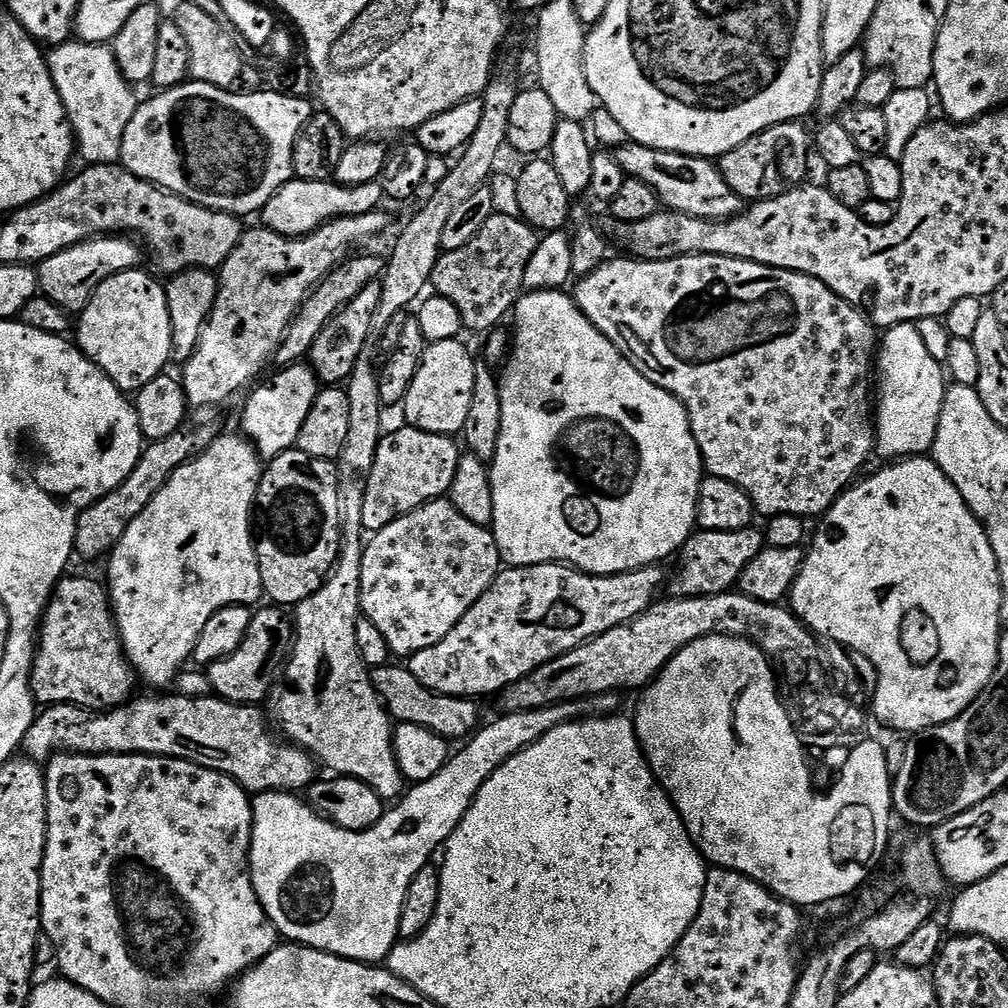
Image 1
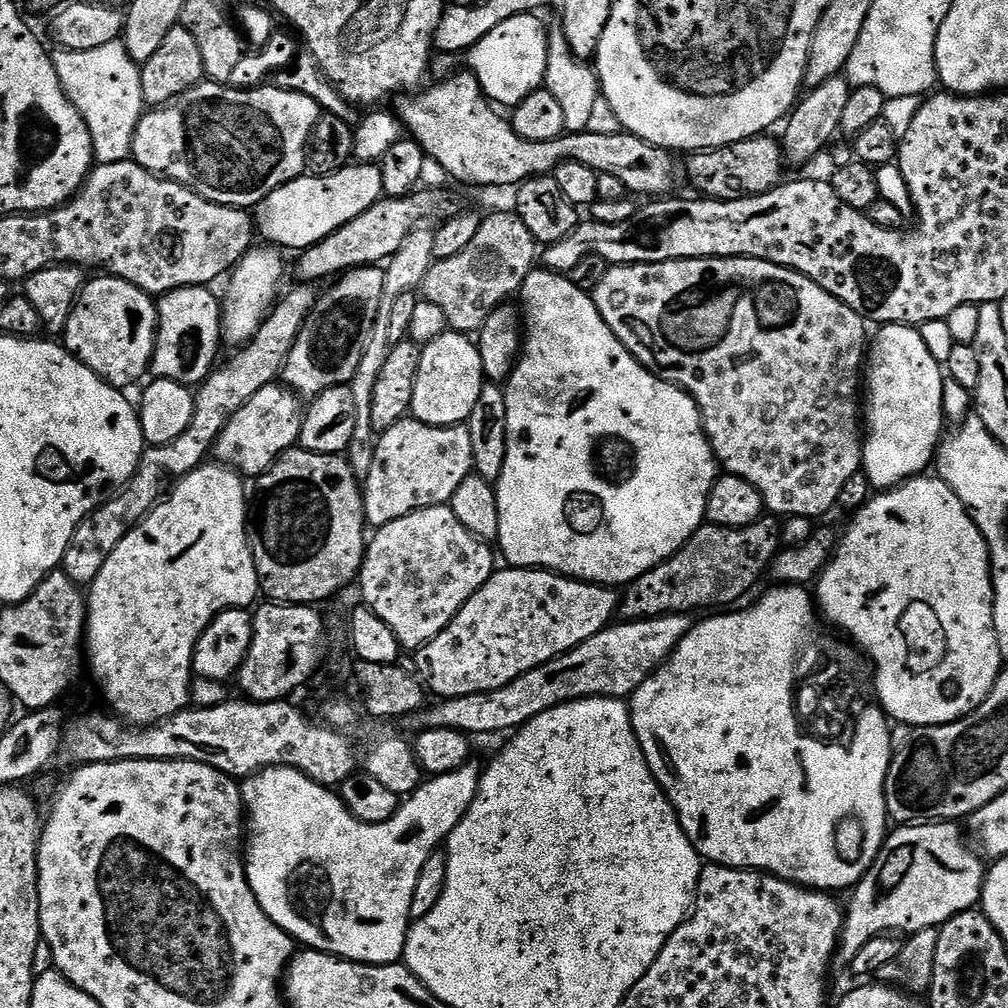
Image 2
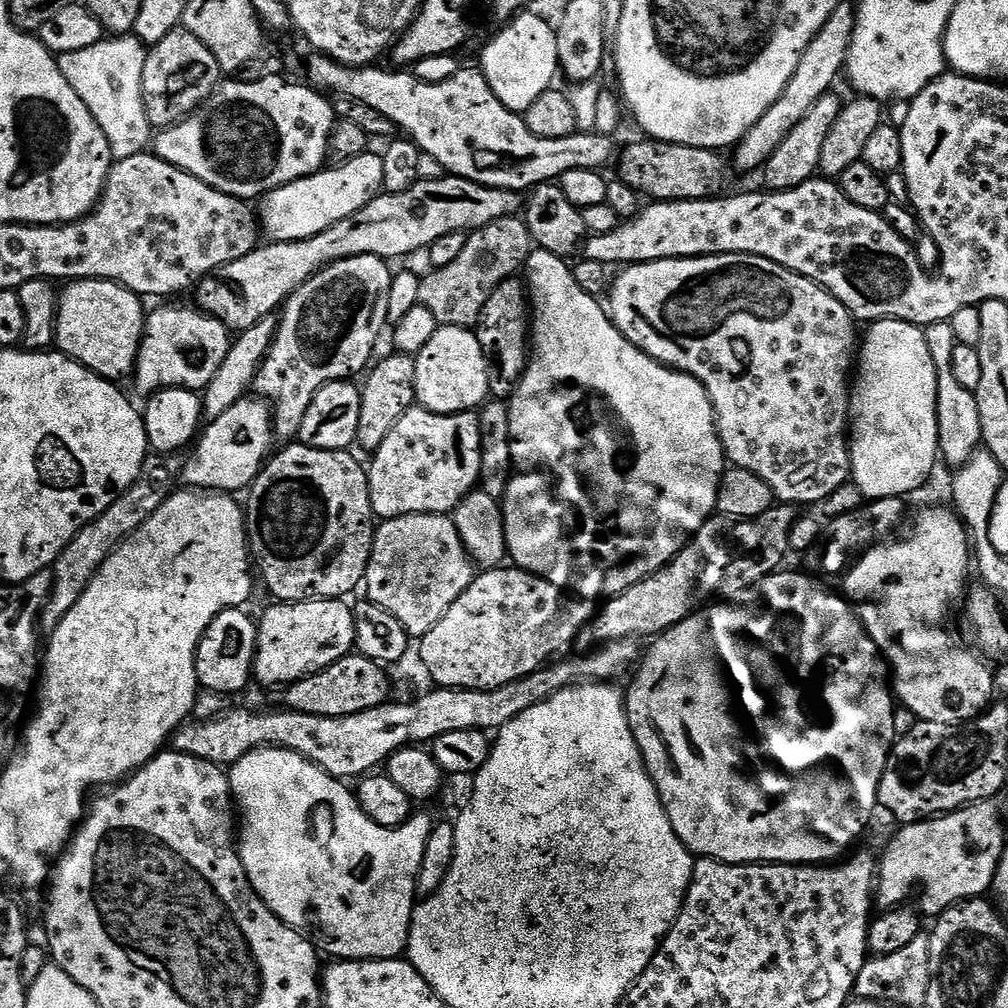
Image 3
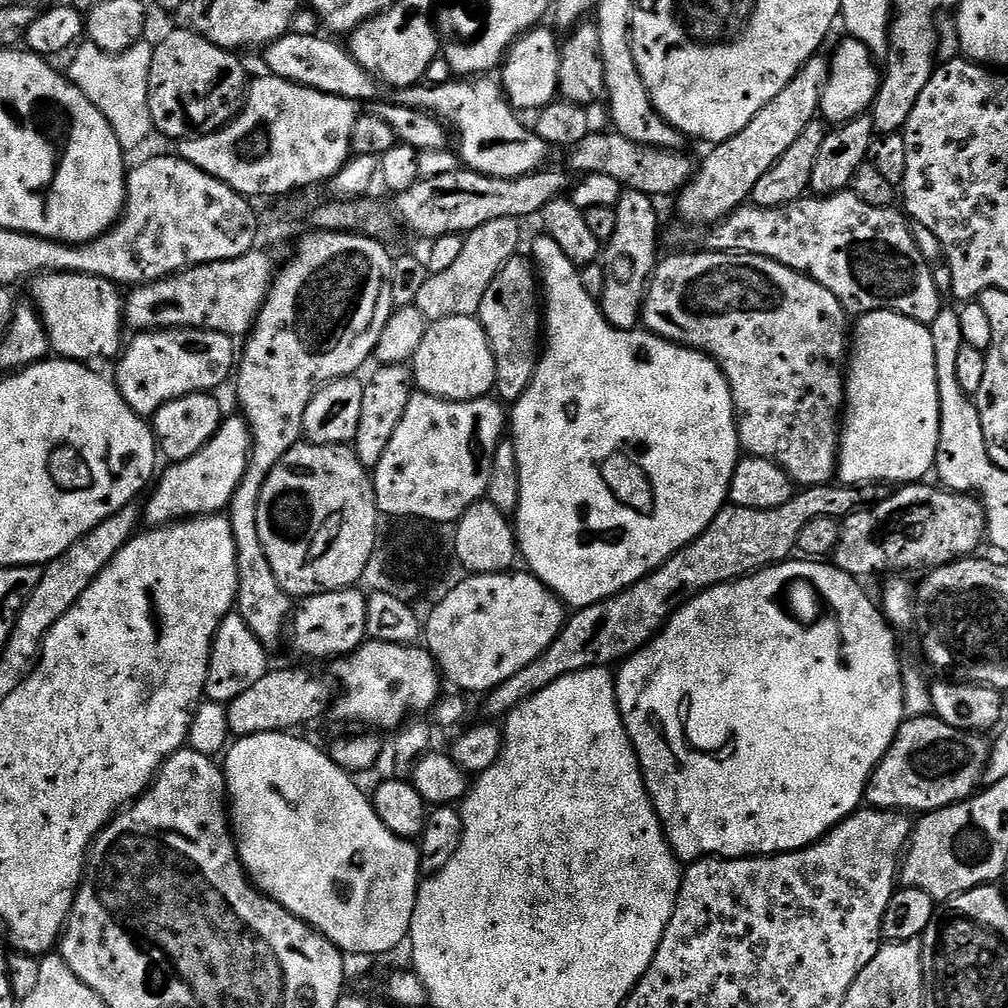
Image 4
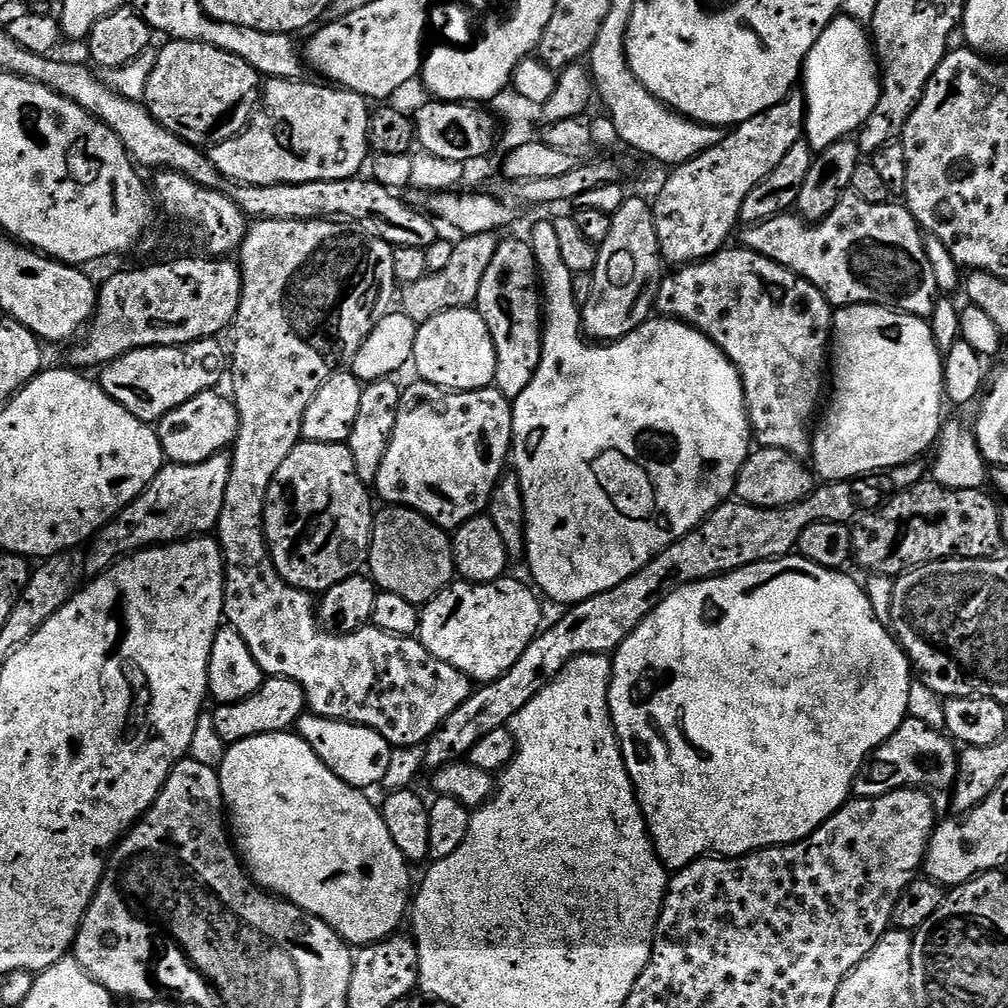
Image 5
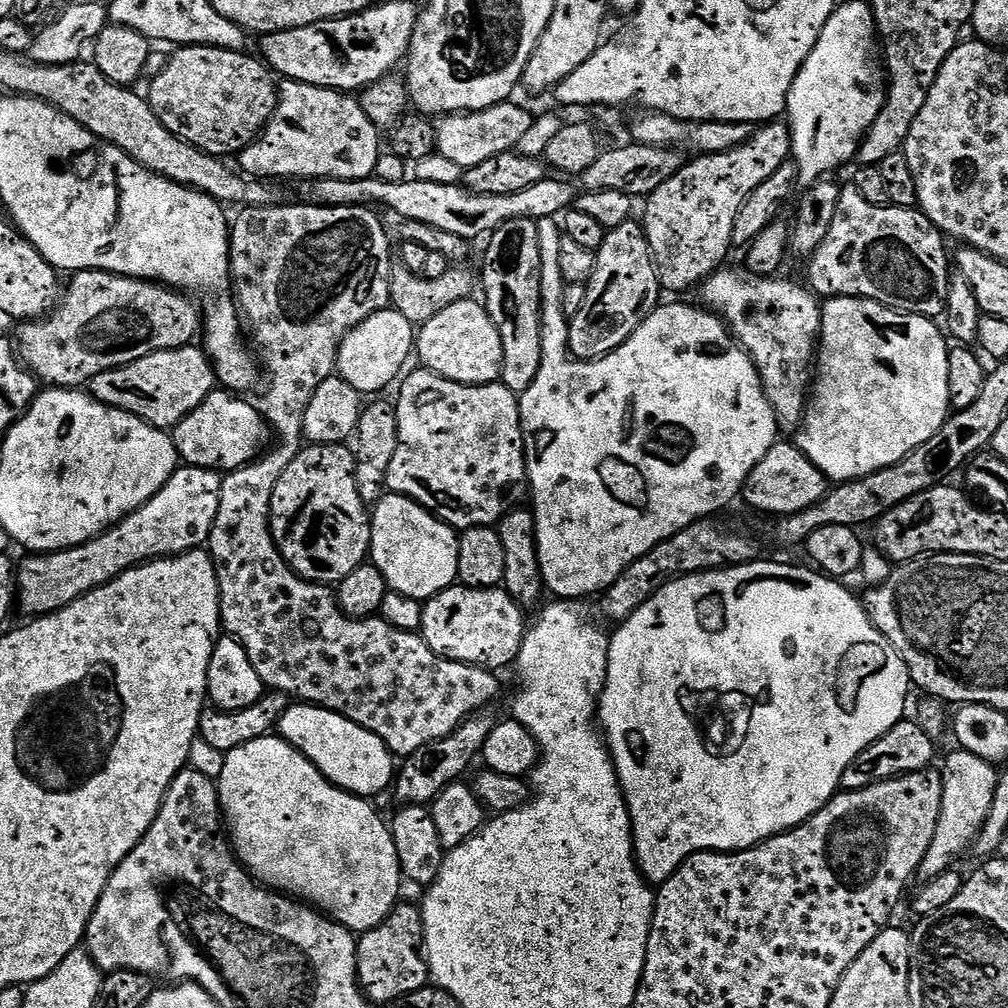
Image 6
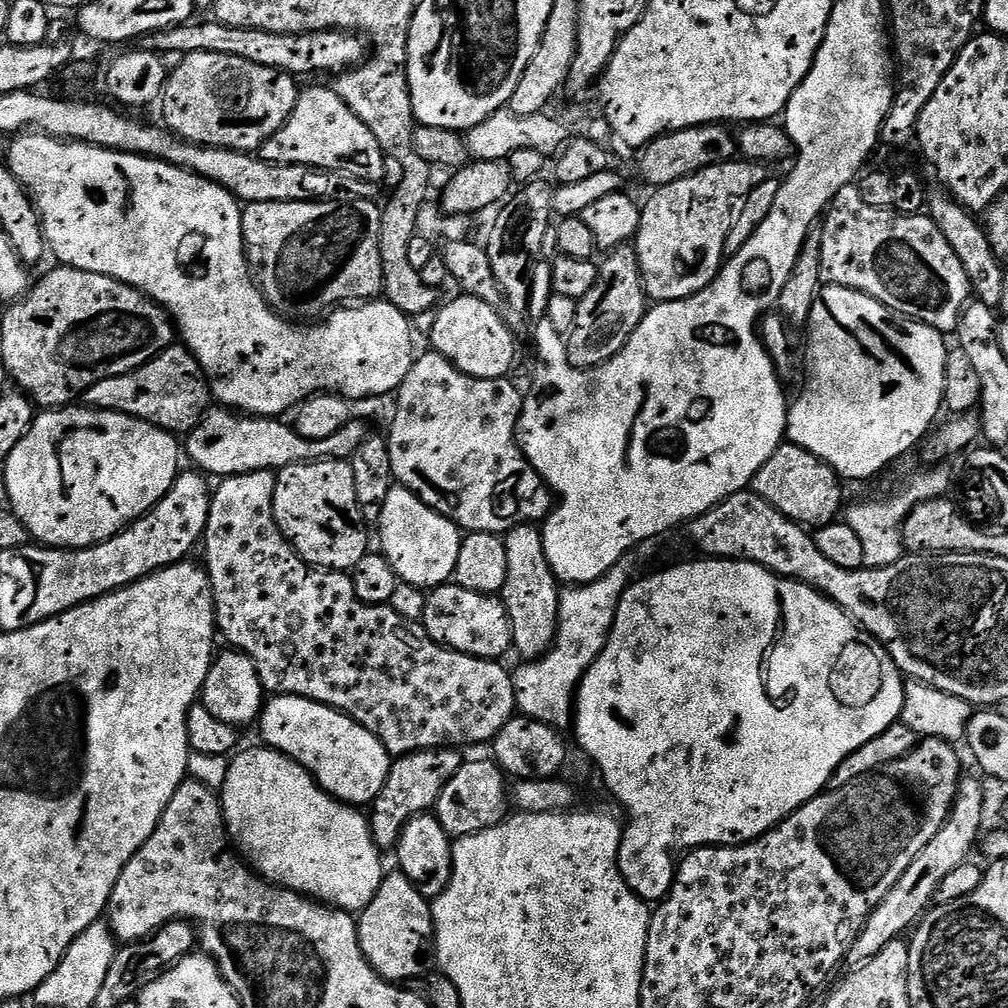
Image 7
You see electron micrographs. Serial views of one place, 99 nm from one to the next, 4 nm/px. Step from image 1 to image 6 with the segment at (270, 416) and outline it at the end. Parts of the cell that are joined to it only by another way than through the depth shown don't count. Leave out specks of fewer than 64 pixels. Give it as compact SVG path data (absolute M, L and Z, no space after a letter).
M187 466L177 467L176 473L166 482L166 486L162 486L162 490L158 490L158 494L154 494L154 498L150 498L150 502L146 502L137 512L131 512L125 520L120 521L114 528L108 529L100 536L95 536L93 540L87 540L84 544L79 544L76 548L67 548L64 552L49 552L47 554L32 554L18 564L18 571L16 572L16 582L18 585L18 608L25 612L25 617L39 618L47 616L50 612L56 612L59 608L65 608L67 604L72 604L79 596L85 596L88 592L93 592L95 588L101 588L103 584L108 584L115 576L120 576L126 570L137 568L139 564L146 564L150 560L158 560L161 558L171 558L180 556L184 552L191 552L193 550L200 550L207 545L208 535L214 526L214 518L218 518L218 502L220 501L220 481L222 479L221 473L212 472L209 468L190 468Z

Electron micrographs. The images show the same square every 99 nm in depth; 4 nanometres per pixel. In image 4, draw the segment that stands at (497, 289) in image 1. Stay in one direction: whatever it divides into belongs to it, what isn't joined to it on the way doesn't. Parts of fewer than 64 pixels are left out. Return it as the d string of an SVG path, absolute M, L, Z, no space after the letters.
M494 218L494 222L486 222L473 232L467 233L462 255L447 270L431 273L428 281L422 285L414 306L423 314L425 321L435 322L455 316L476 316L482 306L482 298L486 298L486 290L490 290L490 282L494 282L498 270L502 270L502 266L506 266L506 262L510 262L510 258L521 251L520 227L522 224L519 220Z

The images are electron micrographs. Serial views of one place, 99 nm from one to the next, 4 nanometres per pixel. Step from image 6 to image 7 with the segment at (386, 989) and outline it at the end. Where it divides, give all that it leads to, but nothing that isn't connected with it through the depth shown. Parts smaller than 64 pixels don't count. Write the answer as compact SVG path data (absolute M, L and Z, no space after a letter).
M399 870L385 875L372 905L359 913L356 933L360 936L362 954L383 980L419 981L433 967L436 927L429 897L418 891Z

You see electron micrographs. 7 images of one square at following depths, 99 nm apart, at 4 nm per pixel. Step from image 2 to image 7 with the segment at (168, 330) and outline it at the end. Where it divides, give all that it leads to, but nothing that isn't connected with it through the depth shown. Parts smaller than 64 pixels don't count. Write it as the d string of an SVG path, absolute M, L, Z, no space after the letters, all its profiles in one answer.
M173 346L165 348L160 355L138 366L133 372L94 382L94 386L84 392L82 400L93 410L124 412L167 432L187 434L198 426L210 407L210 385L191 352L183 346Z

